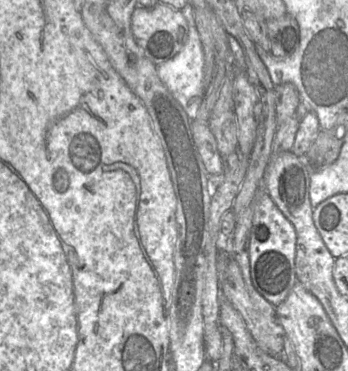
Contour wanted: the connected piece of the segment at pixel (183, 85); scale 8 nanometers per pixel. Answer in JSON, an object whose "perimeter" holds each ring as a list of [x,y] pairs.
{"perimeter":[[[188,24],[188,37],[182,49],[173,58],[156,64],[159,79],[180,103],[190,120],[196,120],[204,97],[204,53],[196,24]]]}

